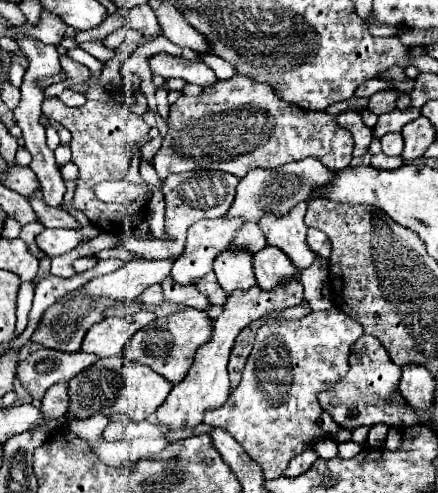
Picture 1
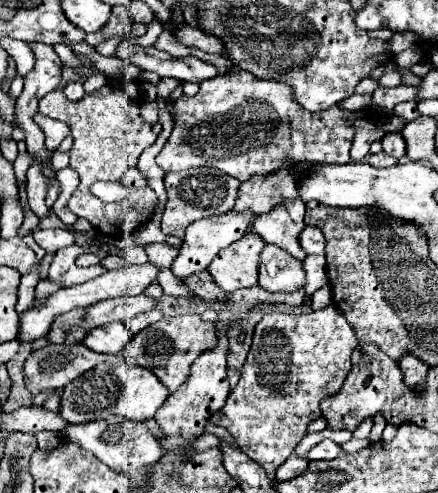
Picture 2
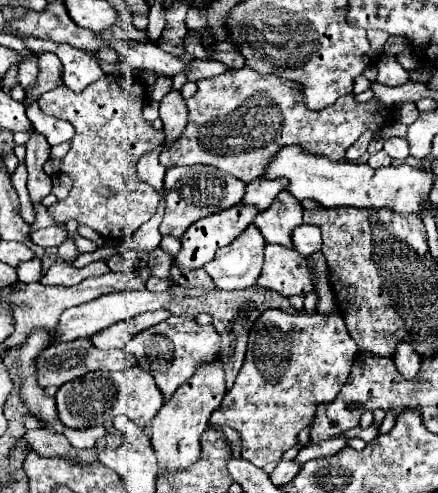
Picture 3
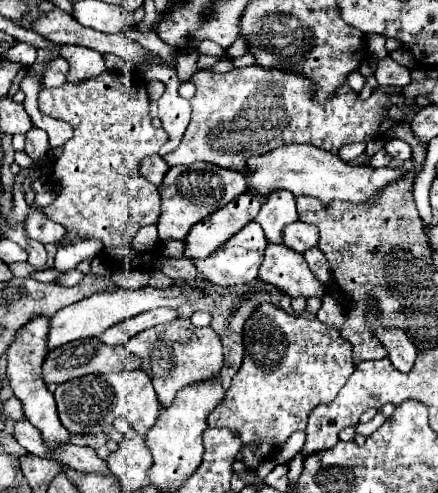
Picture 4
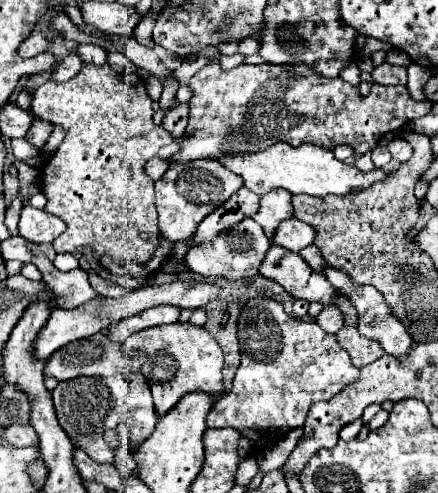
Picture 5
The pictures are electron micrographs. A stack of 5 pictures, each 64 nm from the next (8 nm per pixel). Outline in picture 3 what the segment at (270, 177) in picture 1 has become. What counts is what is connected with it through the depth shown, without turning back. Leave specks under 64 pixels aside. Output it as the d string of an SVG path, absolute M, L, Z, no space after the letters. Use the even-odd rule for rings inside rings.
M256 178L246 184L242 202L252 204L258 210L266 210L282 190L288 190L288 180L284 180L284 178L278 178L278 180Z

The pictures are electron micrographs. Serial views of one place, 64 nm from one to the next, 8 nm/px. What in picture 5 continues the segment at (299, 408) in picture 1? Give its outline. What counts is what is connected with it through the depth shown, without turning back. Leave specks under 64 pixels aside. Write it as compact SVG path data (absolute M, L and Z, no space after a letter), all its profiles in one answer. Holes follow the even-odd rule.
M272 298L248 300L238 320L238 338L242 348L242 362L236 370L232 388L222 396L208 414L208 428L230 426L252 442L252 448L266 448L270 436L284 436L294 428L302 428L310 406L318 400L334 398L346 384L356 382L358 368L352 366L348 352L336 342L334 334L324 332L316 322L306 322L288 316L280 302Z

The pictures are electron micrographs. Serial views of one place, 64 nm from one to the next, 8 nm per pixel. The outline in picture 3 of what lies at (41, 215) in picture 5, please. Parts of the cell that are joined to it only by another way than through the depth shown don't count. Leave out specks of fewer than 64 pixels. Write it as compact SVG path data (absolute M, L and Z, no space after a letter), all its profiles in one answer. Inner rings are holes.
M50 226L50 228L42 228L30 234L32 242L42 246L42 248L50 248L50 246L60 246L62 242L66 242L68 232L64 226Z

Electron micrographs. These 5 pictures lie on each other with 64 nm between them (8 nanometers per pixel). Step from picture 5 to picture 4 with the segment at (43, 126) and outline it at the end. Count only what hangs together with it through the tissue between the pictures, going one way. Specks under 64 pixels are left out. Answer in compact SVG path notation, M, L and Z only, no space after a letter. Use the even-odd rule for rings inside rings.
M32 128L28 134L26 134L26 146L24 146L24 152L34 160L42 160L50 150L50 144L48 144L48 134L44 134L40 128Z

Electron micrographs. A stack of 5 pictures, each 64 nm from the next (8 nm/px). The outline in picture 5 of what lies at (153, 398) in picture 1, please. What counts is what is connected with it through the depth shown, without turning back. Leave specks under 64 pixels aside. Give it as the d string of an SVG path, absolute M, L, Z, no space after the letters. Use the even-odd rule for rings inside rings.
M142 372L114 374L110 378L84 376L84 378L64 380L58 382L52 396L54 396L54 406L60 426L68 432L74 446L82 448L96 462L112 462L114 456L114 450L102 438L106 428L116 428L120 422L130 424L130 442L134 446L139 446L146 440L148 434L154 432L154 426L158 422L150 386Z

